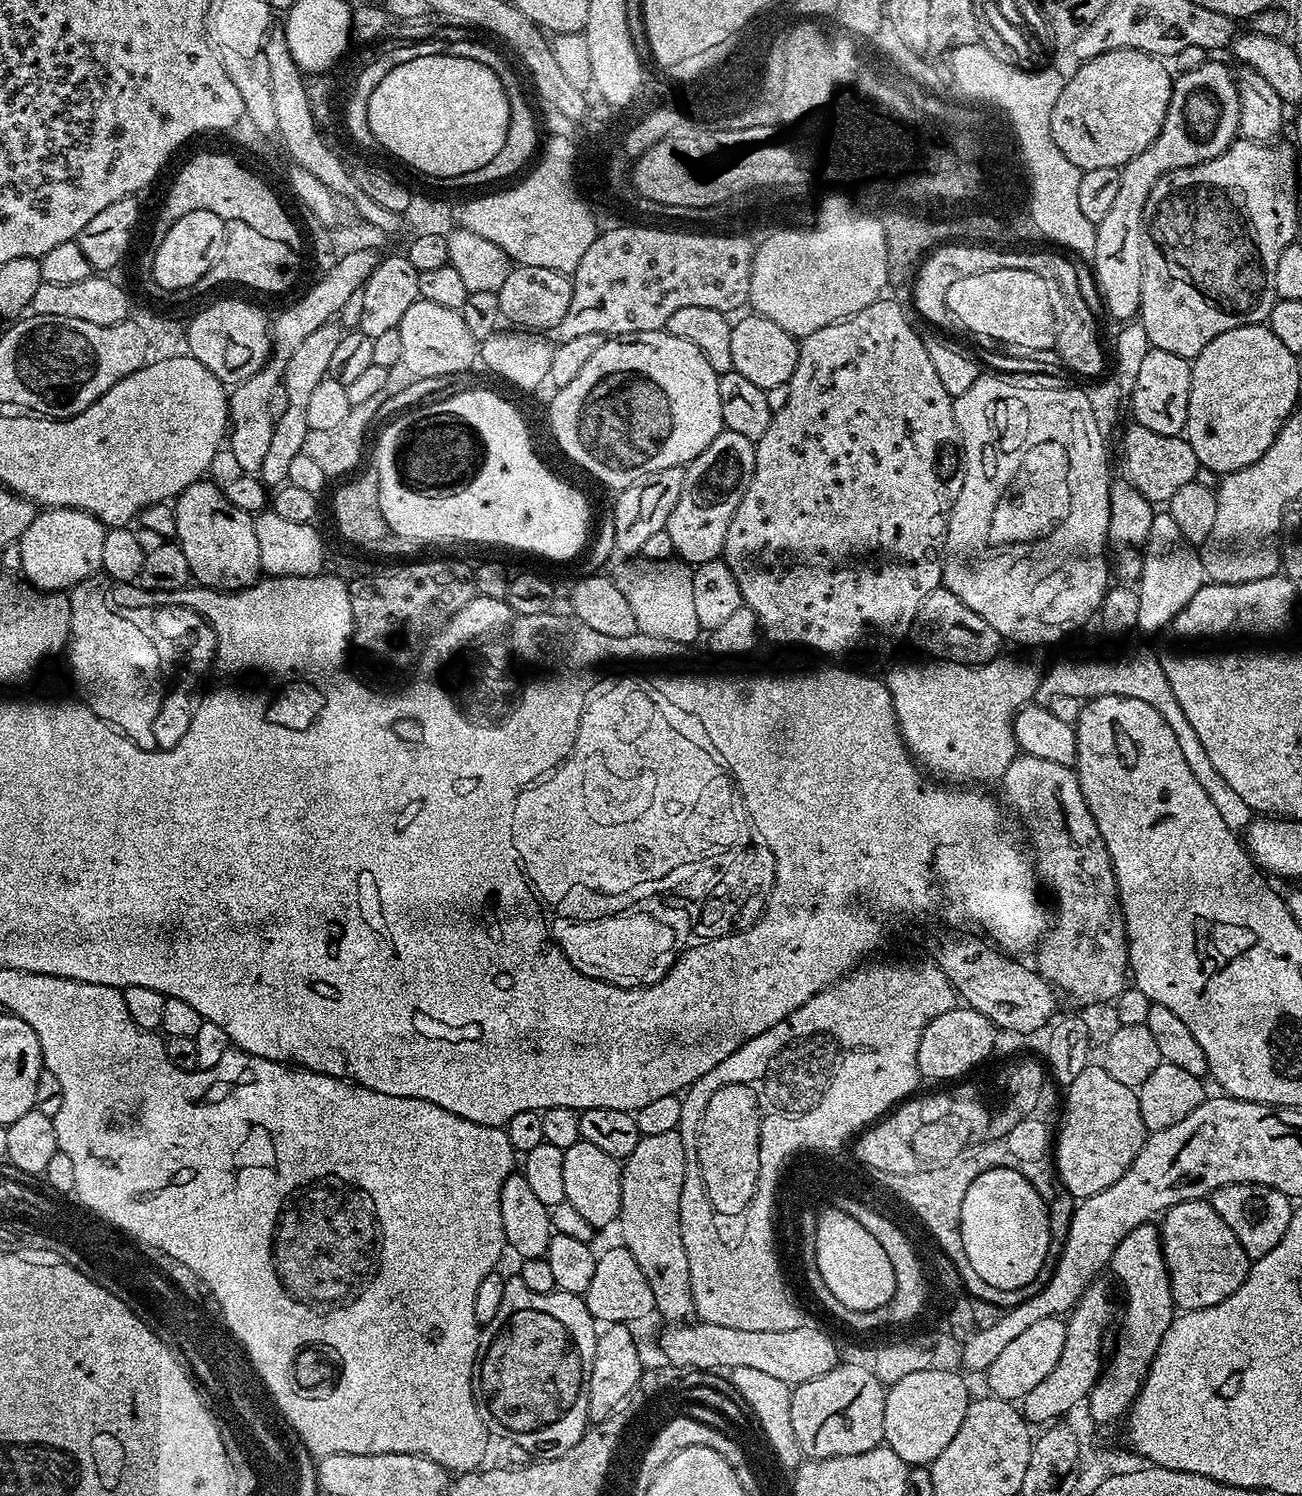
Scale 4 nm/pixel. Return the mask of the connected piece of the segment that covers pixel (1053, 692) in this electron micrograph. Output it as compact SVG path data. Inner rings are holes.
M1136 648L1133 652L1128 652L1125 656L1099 656L1092 652L1089 656L1072 656L1069 660L1060 660L1052 669L1045 671L1040 679L1040 685L1036 691L1035 703L1040 706L1047 706L1054 697L1078 698L1081 702L1087 702L1094 698L1103 696L1121 696L1122 698L1138 698L1138 702L1146 702L1162 714L1166 726L1174 733L1174 738L1178 738L1178 746L1182 750L1182 755L1186 757L1186 766L1194 773L1194 779L1198 786L1206 790L1206 798L1214 802L1214 807L1218 810L1218 815L1222 822L1226 822L1229 833L1240 834L1247 829L1254 819L1252 808L1230 787L1230 782L1214 770L1214 762L1206 755L1206 746L1202 746L1202 741L1198 739L1197 732L1182 706L1178 706L1178 698L1174 698L1174 690L1170 686L1170 678L1166 678L1166 671L1163 669L1163 662L1159 655L1152 653L1148 648Z

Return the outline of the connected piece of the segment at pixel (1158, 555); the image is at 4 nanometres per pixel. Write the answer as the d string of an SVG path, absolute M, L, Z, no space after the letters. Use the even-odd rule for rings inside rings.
M1166 510L1155 513L1150 522L1150 534L1144 543L1144 561L1140 571L1140 579L1136 593L1138 594L1137 629L1144 632L1160 632L1173 623L1173 620L1198 594L1198 590L1206 583L1204 567L1199 551L1182 538L1182 530L1174 518Z

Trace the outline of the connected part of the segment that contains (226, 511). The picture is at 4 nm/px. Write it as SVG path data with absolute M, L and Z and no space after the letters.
M201 478L180 493L174 501L176 509L176 535L186 562L190 562L192 579L201 588L217 588L220 592L238 592L241 588L251 588L261 579L262 569L258 558L258 534L252 525L253 513L239 509L227 500L225 489L219 483Z

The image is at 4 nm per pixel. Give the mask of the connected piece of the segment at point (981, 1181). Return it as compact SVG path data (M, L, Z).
M1013 1168L988 1169L974 1182L970 1182L970 1190L966 1190L966 1198L962 1198L962 1218L960 1219L962 1246L966 1250L966 1258L970 1258L970 1266L980 1278L998 1290L1018 1290L1030 1282L1042 1270L1046 1259L1051 1234L1048 1232L1048 1209L1045 1197L1034 1190L1034 1186Z

